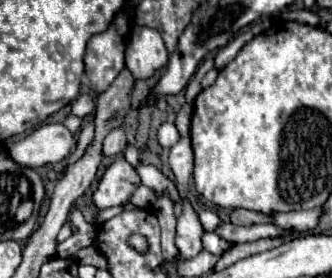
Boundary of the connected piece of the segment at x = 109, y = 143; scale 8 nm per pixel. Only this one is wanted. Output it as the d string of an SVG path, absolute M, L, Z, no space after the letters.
M122 127L112 129L110 135L106 135L106 139L104 139L104 149L102 149L104 157L114 157L124 149L126 149L126 135L124 135Z

